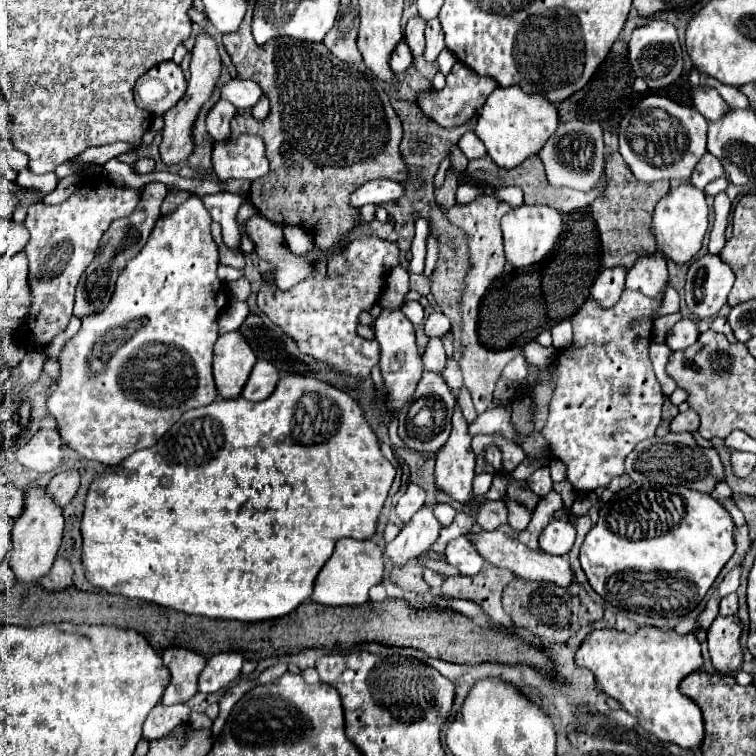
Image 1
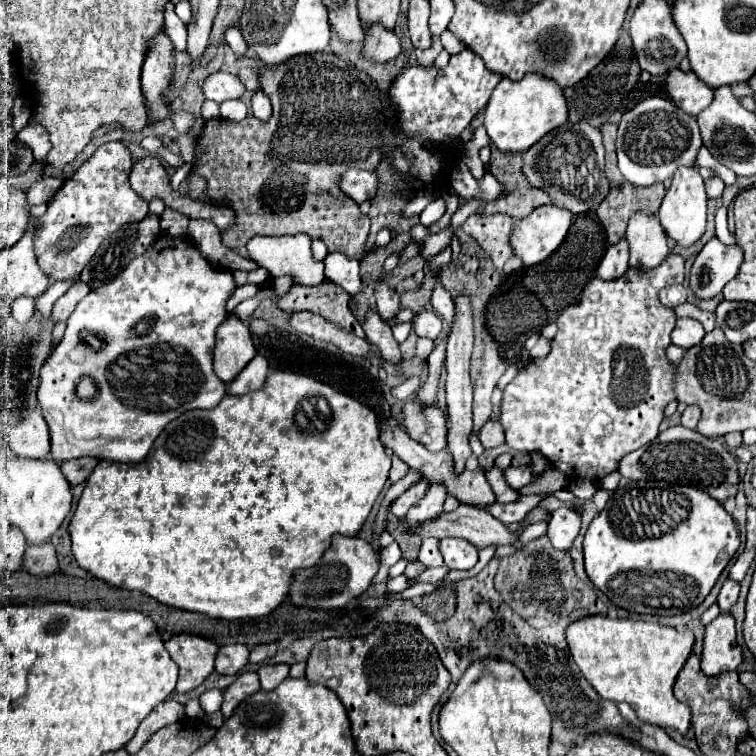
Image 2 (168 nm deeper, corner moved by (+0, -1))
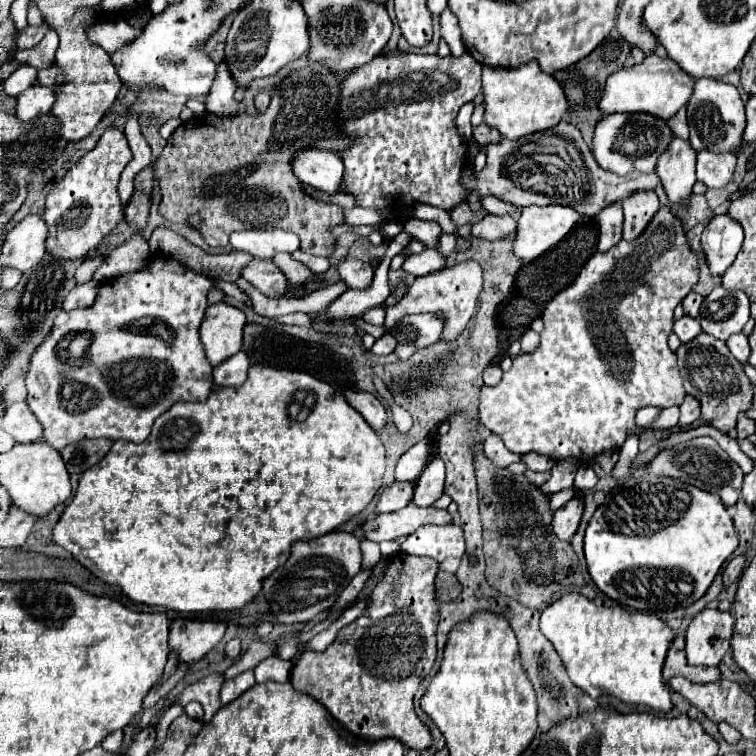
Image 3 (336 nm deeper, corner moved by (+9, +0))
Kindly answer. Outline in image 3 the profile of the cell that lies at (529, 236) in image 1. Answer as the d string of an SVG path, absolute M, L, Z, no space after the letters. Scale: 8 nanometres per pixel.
M569 206L521 208L521 216L517 220L517 234L513 240L515 256L523 262L539 258L579 222L581 214Z

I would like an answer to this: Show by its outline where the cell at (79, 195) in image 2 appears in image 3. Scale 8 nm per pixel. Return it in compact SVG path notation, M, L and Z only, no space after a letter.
M107 128L99 138L97 146L87 152L55 188L49 192L43 220L47 224L49 236L45 240L45 248L63 260L79 260L89 250L93 250L119 222L125 218L125 206L121 204L117 182L123 168L131 160L131 150L127 146L127 138L117 128Z

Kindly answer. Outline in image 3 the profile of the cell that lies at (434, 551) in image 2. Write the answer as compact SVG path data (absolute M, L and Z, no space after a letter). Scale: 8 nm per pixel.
M395 554L391 558L391 564L387 568L385 578L377 584L377 588L371 594L371 604L363 616L359 616L353 624L343 626L333 644L327 646L323 652L305 650L297 664L291 670L291 684L295 690L311 694L315 700L319 700L333 718L337 718L351 734L375 742L383 738L395 738L407 748L413 750L427 750L431 746L431 734L429 728L419 720L413 708L415 692L419 690L419 684L429 676L437 648L435 648L435 632L439 622L437 602L435 602L435 590L433 580L439 572L439 564L433 558L423 556L411 556L411 554Z

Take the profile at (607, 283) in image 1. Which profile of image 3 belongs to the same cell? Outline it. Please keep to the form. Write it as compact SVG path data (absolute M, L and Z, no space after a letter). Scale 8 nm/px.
M621 204L605 206L597 216L597 224L599 224L599 232L601 232L597 250L601 254L605 254L615 246L615 242L621 240L621 224L623 224Z

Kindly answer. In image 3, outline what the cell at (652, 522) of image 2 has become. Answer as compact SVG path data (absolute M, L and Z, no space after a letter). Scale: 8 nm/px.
M639 472L623 478L613 490L609 490L605 502L597 506L585 528L583 550L589 576L605 596L631 610L661 612L667 608L663 604L669 604L669 610L677 610L697 602L737 544L739 538L733 520L715 494L707 494L675 478Z

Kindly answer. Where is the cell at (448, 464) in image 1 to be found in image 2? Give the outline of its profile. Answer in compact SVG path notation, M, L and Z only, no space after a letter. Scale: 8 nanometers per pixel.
M460 293L454 299L454 325L448 337L446 345L446 401L448 401L448 449L454 457L454 467L456 471L464 469L466 459L470 457L470 445L468 445L468 435L472 433L472 381L468 375L468 365L470 365L470 353L472 353L472 343L474 343L474 329L472 329L472 301L468 295Z

